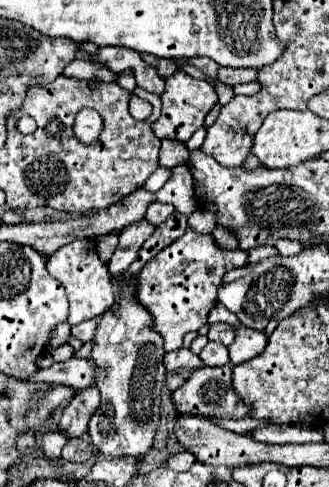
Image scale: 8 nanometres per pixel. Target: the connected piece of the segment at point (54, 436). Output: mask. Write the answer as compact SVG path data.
M59 429L45 433L43 435L43 451L45 451L45 457L47 459L59 459L61 457L61 449L63 449L63 445L67 441L69 439Z

